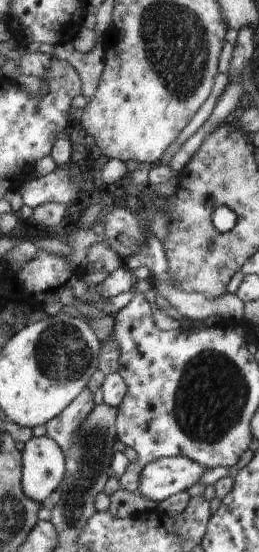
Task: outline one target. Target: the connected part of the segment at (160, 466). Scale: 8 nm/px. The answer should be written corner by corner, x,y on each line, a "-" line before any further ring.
164,456
144,466
138,490
144,497
159,504
170,495
186,491
198,483
206,469
195,460

